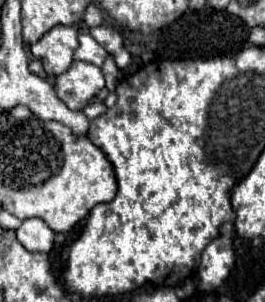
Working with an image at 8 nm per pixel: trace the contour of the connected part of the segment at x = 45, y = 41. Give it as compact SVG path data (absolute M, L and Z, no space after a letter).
M56 25L42 39L30 45L30 51L36 59L44 63L44 71L54 77L66 71L72 63L72 55L78 49L78 29Z

